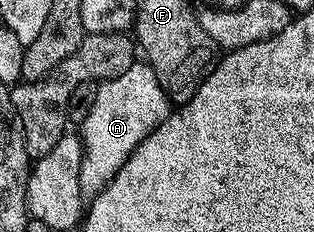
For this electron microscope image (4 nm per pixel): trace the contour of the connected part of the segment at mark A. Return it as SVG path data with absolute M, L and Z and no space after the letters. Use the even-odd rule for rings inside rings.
M136 63L124 71L124 75L116 75L116 79L101 82L96 91L96 103L92 103L92 111L88 111L88 119L80 127L82 138L82 162L80 163L80 187L82 196L93 199L106 188L115 175L124 167L124 163L140 147L140 143L172 111L172 102L167 97L164 87L160 87L160 79L156 79L156 71L152 71L149 63Z

